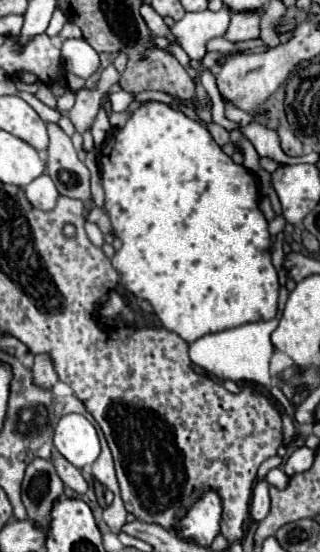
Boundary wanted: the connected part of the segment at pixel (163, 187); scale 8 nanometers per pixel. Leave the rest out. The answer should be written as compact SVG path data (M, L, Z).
M149 101L141 109L133 113L133 117L127 121L125 127L117 129L105 149L101 151L101 181L105 189L105 211L109 211L111 225L115 229L115 235L121 239L125 237L125 245L113 255L111 263L121 275L121 285L131 291L139 299L147 299L153 305L155 315L161 319L163 327L177 333L183 337L187 343L193 343L195 339L215 333L215 331L225 331L227 327L239 327L251 321L269 321L277 315L277 295L279 295L279 279L273 263L271 263L272 239L267 231L267 219L263 211L259 209L259 195L257 195L257 185L249 169L243 165L233 163L229 155L221 151L221 147L213 141L209 131L195 119L189 119L187 115L173 111L165 103Z

